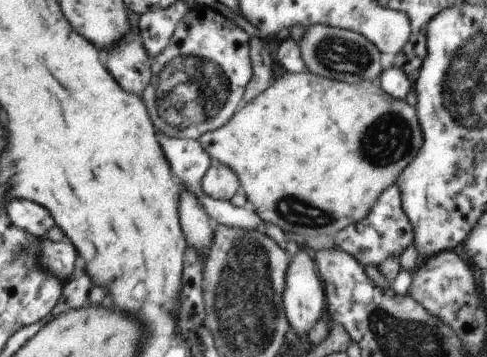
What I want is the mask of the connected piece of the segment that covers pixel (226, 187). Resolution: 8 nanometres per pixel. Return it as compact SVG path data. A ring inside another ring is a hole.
M215 161L202 181L202 190L217 201L229 201L240 189L236 175Z

